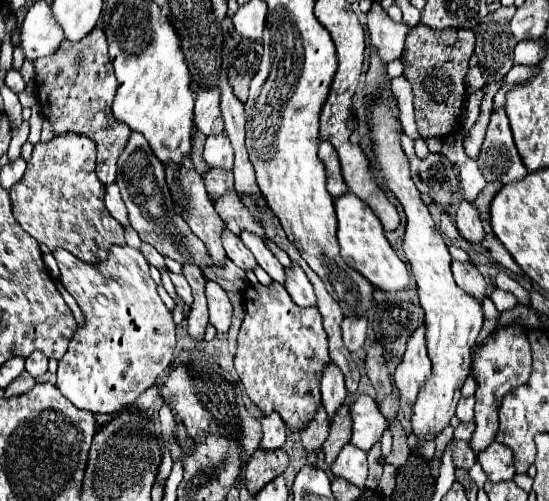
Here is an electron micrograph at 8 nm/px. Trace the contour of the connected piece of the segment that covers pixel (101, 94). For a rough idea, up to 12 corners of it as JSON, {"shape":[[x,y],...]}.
{"shape":[[102,29],[34,61],[54,131],[88,135],[114,183],[130,129]]}

